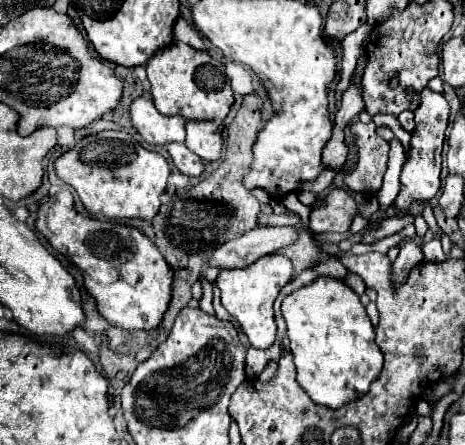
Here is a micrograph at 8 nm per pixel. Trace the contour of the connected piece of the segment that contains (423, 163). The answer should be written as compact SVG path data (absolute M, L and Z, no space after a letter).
M431 88L421 90L419 94L419 106L415 108L415 120L423 120L423 124L417 124L417 128L411 132L411 148L407 152L407 160L401 170L401 192L395 198L395 214L405 216L411 212L413 204L423 204L431 200L441 186L439 174L441 174L441 148L445 140L445 128L449 120L449 104L443 98L443 94L433 92Z

